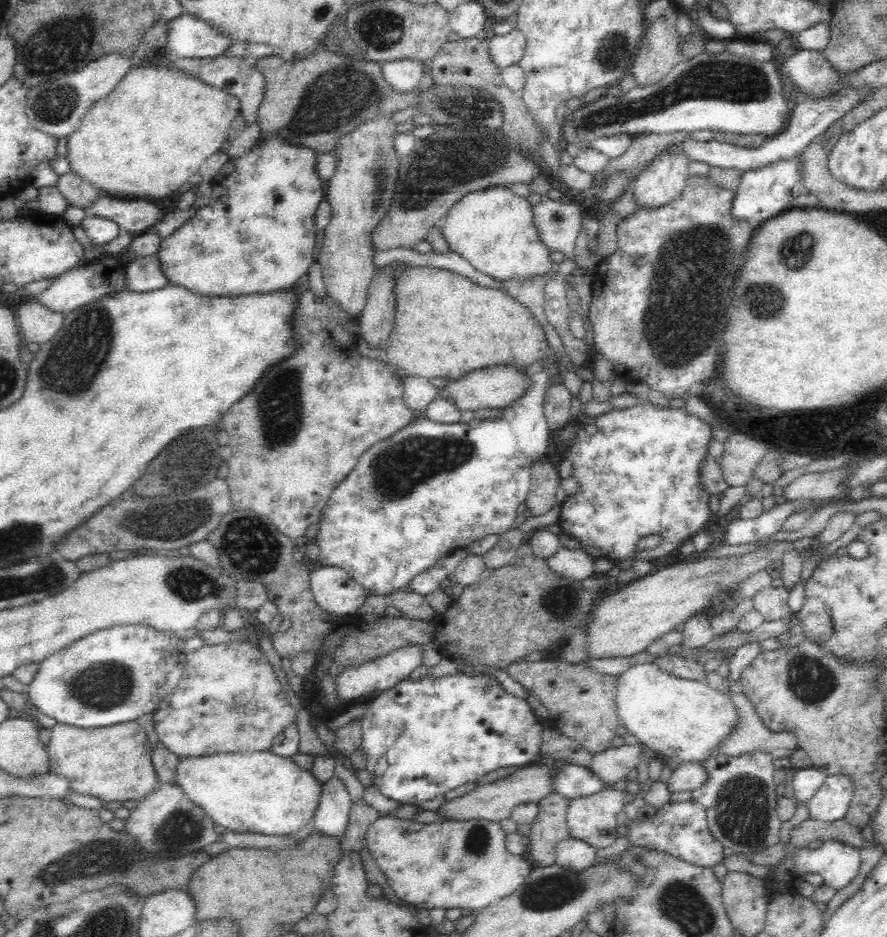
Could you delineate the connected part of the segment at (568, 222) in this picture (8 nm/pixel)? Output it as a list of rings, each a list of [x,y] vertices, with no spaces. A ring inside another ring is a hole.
[[[542,198],[531,209],[538,239],[548,252],[560,251],[565,258],[575,258],[576,262],[576,239],[582,224],[578,206],[572,202]]]

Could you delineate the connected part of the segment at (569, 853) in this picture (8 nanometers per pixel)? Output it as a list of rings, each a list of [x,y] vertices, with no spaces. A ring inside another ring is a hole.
[[[567,836],[561,840],[555,850],[555,863],[572,870],[584,870],[595,862],[598,849],[584,840]]]

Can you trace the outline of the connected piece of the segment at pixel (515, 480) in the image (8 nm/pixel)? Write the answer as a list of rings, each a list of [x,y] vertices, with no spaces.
[[[548,354],[544,368],[533,367],[531,372],[531,378],[533,379],[526,396],[520,402],[516,402],[514,406],[504,408],[503,415],[499,417],[482,420],[474,418],[470,422],[458,421],[455,423],[438,422],[430,420],[428,417],[416,417],[408,426],[398,430],[396,434],[374,443],[374,446],[371,446],[364,454],[361,454],[356,463],[356,468],[350,472],[350,476],[344,482],[338,484],[338,488],[332,492],[330,500],[322,509],[319,520],[320,532],[318,532],[316,540],[313,541],[313,544],[318,549],[316,564],[342,568],[356,582],[359,582],[370,595],[376,594],[389,597],[394,591],[407,589],[414,577],[434,566],[438,559],[454,552],[456,548],[466,548],[466,546],[483,539],[487,535],[502,535],[513,529],[516,510],[518,510],[520,504],[525,502],[530,490],[530,467],[546,452],[546,446],[548,446],[550,429],[542,408],[546,388],[552,384],[552,374],[558,373],[558,365],[556,365],[554,357]]]

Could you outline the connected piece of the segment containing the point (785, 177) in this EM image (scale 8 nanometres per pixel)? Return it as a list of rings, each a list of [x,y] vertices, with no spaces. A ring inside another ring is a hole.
[[[794,155],[787,161],[778,161],[762,168],[747,170],[741,173],[741,181],[734,191],[732,200],[732,217],[740,221],[756,220],[762,224],[765,220],[775,217],[791,208],[791,187],[800,182],[800,157]]]

